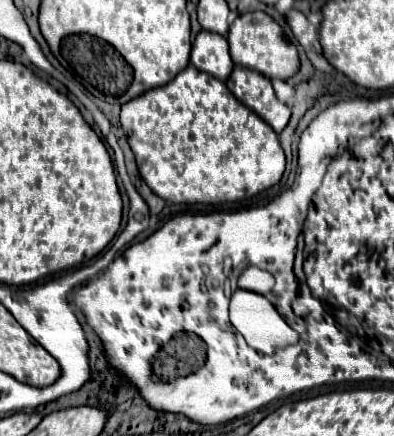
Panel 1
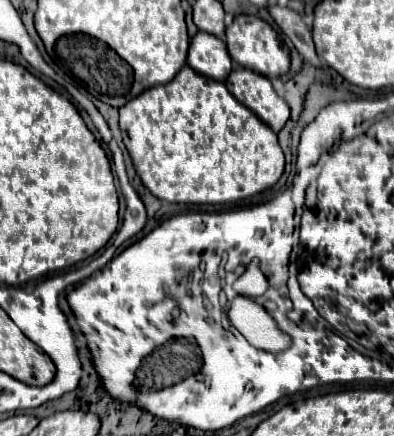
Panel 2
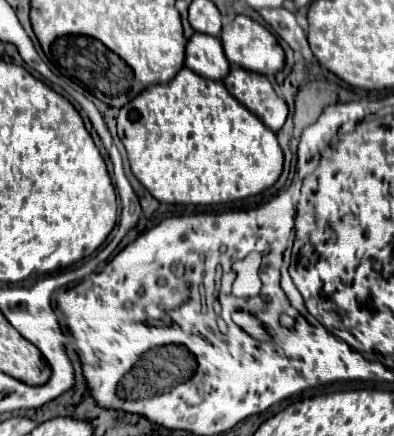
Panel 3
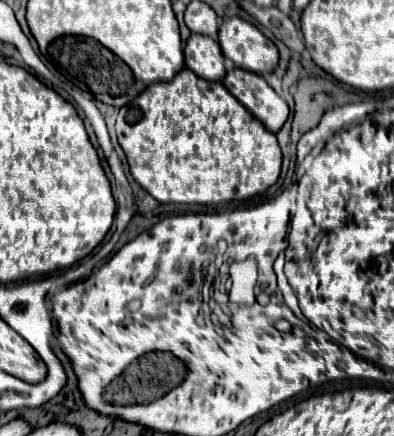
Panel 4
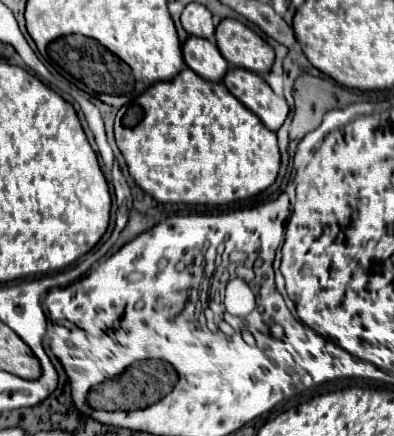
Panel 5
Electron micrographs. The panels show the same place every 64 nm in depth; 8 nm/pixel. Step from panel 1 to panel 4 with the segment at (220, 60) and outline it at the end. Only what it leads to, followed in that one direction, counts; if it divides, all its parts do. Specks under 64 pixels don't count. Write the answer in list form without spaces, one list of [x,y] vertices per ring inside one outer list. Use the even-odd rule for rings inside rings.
[[[192,34],[184,46],[186,66],[200,78],[210,82],[220,82],[226,74],[224,56],[216,40],[200,34]]]

